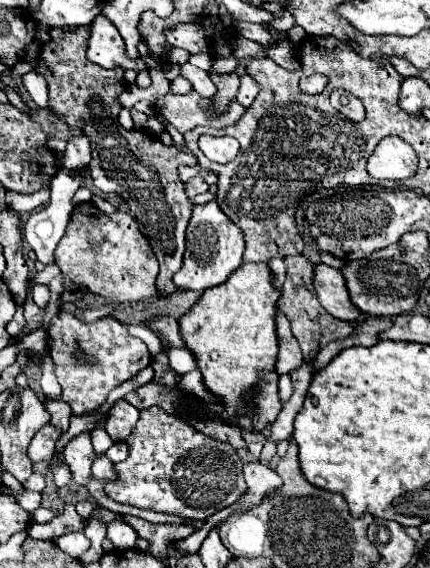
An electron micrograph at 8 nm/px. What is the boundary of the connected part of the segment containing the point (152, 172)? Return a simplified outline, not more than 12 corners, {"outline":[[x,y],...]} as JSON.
{"outline":[[50,28],[34,72],[48,110],[90,138],[90,178],[128,202],[176,290],[194,204],[188,152],[118,124],[124,70],[90,28]]}

